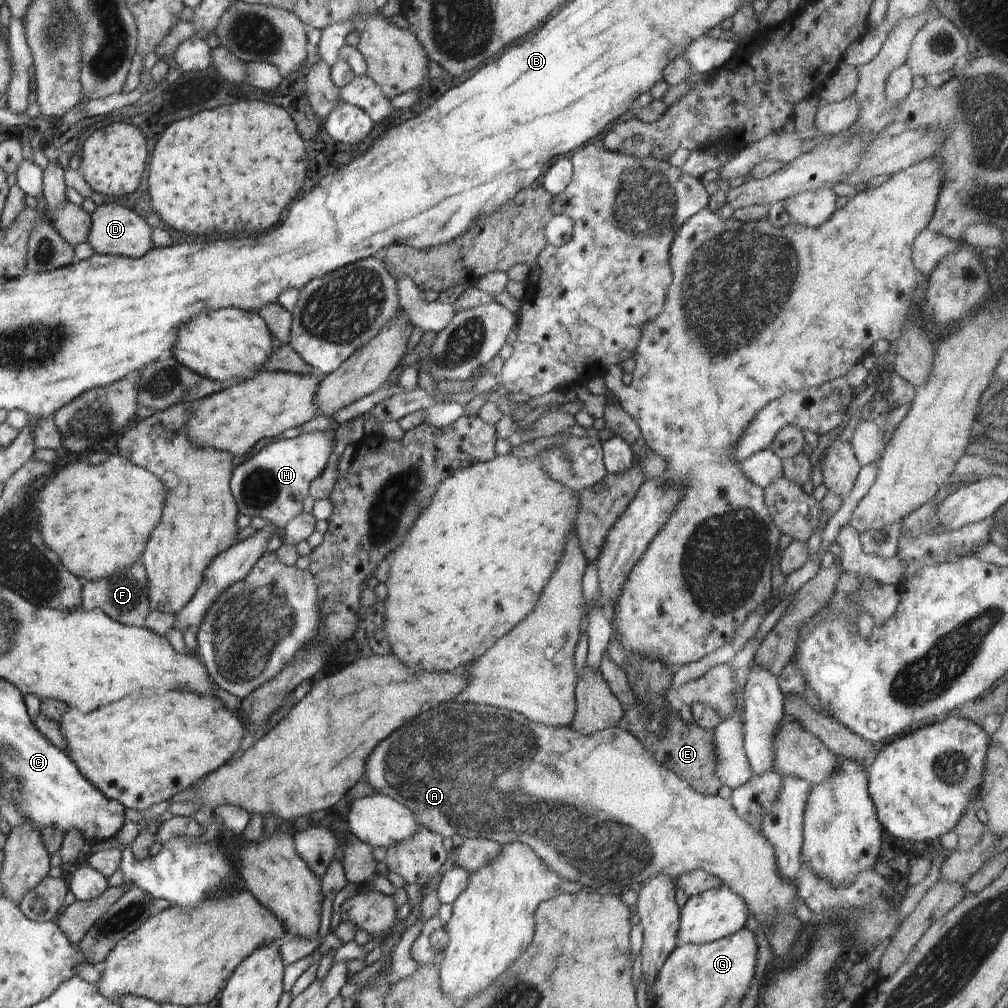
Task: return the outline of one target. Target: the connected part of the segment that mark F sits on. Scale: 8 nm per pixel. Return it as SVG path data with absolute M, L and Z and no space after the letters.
M142 560L126 567L118 574L110 575L109 578L88 581L82 587L83 608L102 609L110 618L123 625L145 626L145 620L149 616L149 579Z

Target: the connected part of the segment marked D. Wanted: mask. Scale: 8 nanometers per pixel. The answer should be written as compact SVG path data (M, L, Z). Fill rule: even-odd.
M104 203L97 207L92 216L92 232L87 242L95 253L101 255L118 255L137 259L148 253L150 248L150 226L132 210L126 210L122 205Z

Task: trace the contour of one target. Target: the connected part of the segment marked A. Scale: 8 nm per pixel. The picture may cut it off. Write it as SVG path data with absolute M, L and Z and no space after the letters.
M456 700L439 704L423 712L420 716L406 722L406 728L398 728L390 736L390 750L388 738L374 748L371 756L366 759L363 782L372 785L376 793L388 795L395 801L406 805L413 812L414 818L420 825L437 832L443 838L451 838L458 833L464 839L483 838L496 841L499 845L518 841L527 844L559 877L582 884L584 888L596 890L603 895L611 894L622 896L625 889L636 889L645 880L658 873L666 873L673 879L688 871L702 869L721 879L722 885L738 894L747 905L750 914L753 914L761 923L766 936L769 926L778 915L794 915L792 900L797 895L796 882L783 881L777 873L775 854L769 840L756 830L750 823L742 820L734 810L728 799L716 795L703 795L696 792L687 782L684 782L673 770L660 764L655 757L649 754L646 747L630 732L622 730L619 726L606 727L600 732L581 735L570 727L551 727L528 720L525 716L490 705L472 703L458 703Z

